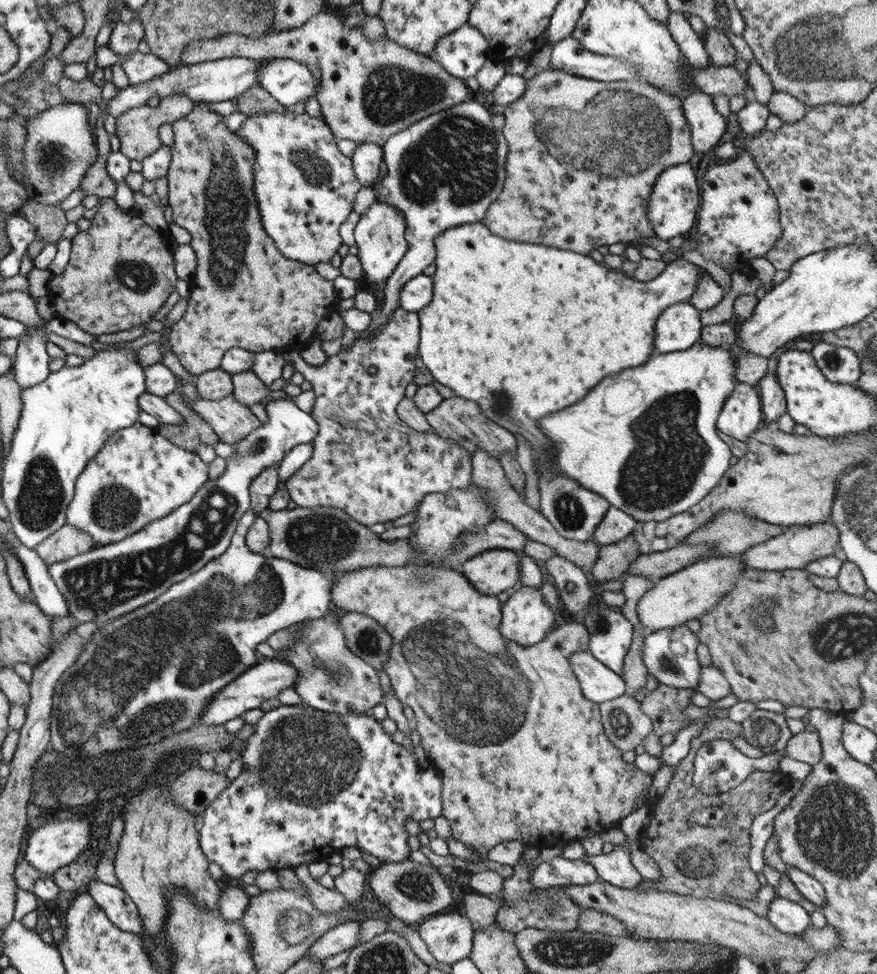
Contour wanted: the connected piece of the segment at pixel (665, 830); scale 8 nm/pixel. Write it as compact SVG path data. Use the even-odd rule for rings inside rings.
M714 717L705 724L705 729L699 732L698 738L692 740L690 749L687 755L680 760L676 766L676 773L670 781L665 793L658 802L654 802L656 810L652 815L650 825L639 834L638 842L641 848L646 851L646 854L654 860L661 868L660 874L663 877L659 881L652 881L654 890L662 890L662 892L675 892L676 894L684 894L693 896L694 898L712 898L722 901L722 896L737 897L738 900L754 900L756 894L760 890L761 885L758 881L758 874L750 869L748 863L748 852L750 850L750 829L752 821L756 816L773 808L776 800L784 790L789 789L793 785L793 779L788 775L778 771L760 771L756 770L750 773L744 782L741 782L736 788L729 791L718 793L717 795L706 795L700 792L693 784L693 764L697 750L700 749L706 742L712 740L728 740L732 741L735 738L744 737L743 726L737 722L731 721L728 717ZM716 805L721 807L730 807L733 810L735 818L733 822L725 822L725 824L711 823L710 825L689 824L689 816L692 811L704 807Z

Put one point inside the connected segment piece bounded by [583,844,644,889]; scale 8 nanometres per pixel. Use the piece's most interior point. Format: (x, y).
(616, 868)

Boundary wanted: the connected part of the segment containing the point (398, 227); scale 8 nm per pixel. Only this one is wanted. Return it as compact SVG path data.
M376 201L370 208L359 217L358 224L354 229L355 246L357 257L364 269L364 276L370 284L382 284L389 279L397 264L406 255L408 244L405 239L406 219L404 215L390 204Z

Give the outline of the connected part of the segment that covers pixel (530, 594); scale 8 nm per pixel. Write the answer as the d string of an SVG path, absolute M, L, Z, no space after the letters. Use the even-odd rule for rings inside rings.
M536 588L516 590L501 608L502 636L523 647L538 644L549 633L553 622L554 611Z

